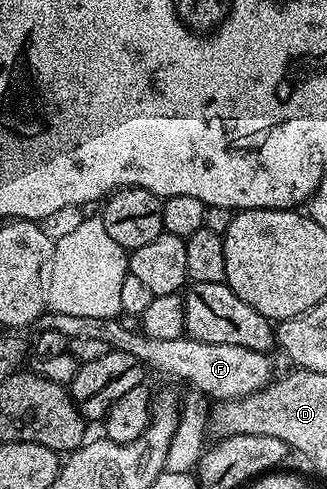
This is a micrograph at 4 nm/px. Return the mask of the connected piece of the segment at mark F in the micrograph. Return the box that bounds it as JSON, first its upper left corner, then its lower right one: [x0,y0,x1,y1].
[51,311,275,402]

